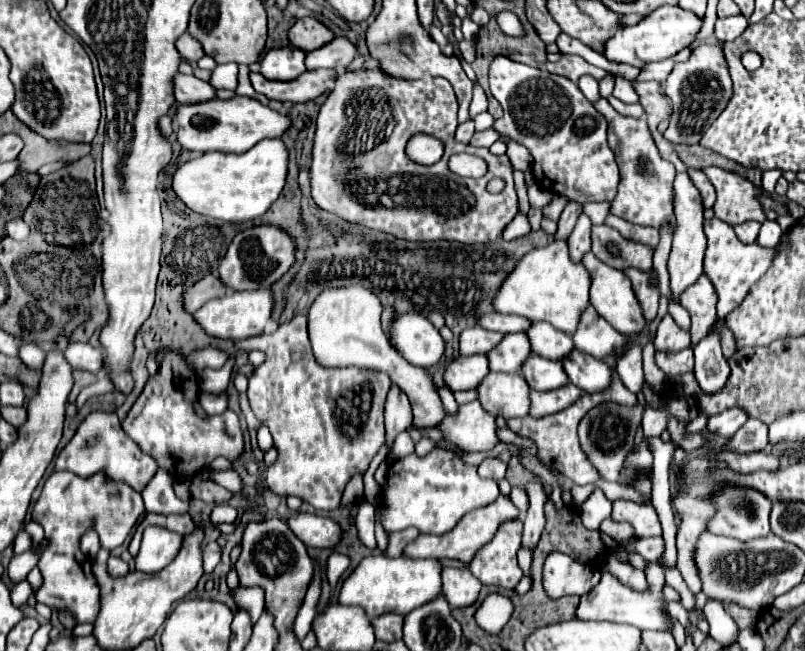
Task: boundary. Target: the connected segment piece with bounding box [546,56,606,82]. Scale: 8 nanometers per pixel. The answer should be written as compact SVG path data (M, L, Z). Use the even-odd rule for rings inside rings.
M562 56L556 64L546 64L546 70L552 72L552 74L566 76L566 78L572 80L572 82L578 82L580 76L584 76L584 74L590 74L590 76L594 76L596 80L600 80L600 78L606 76L604 70L590 66L590 64L584 62L580 56Z

